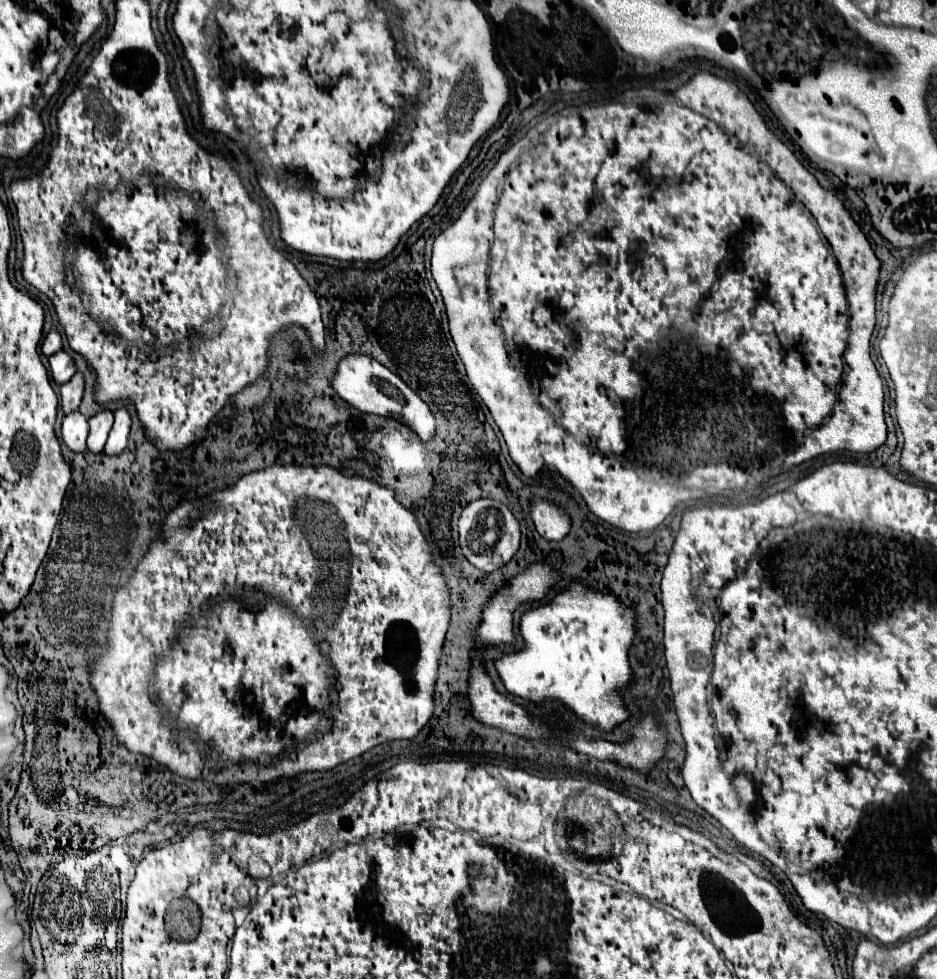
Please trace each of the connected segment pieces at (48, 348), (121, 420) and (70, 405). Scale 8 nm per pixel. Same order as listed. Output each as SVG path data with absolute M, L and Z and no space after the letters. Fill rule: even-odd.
M50 330L48 336L46 336L44 342L42 342L42 352L44 352L44 356L52 356L52 354L56 354L56 352L60 352L60 350L62 350L62 338L60 338L60 334L58 334L56 330Z
M118 408L114 412L114 426L112 432L108 436L108 442L102 450L104 456L118 456L126 450L126 442L128 442L128 432L130 432L130 414L126 408Z
M76 372L72 376L72 380L68 380L66 384L60 386L60 406L62 406L64 414L78 410L82 394L84 394L84 376L80 372Z

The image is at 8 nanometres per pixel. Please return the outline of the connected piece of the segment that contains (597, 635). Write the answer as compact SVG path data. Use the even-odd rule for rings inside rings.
M574 582L550 604L532 608L522 616L520 634L524 638L524 650L500 658L496 670L510 694L536 704L560 700L584 722L612 730L612 726L628 718L618 690L632 680L628 648L636 634L634 622L632 608L622 606L612 594L598 594ZM506 662L514 662L514 666L506 666Z

